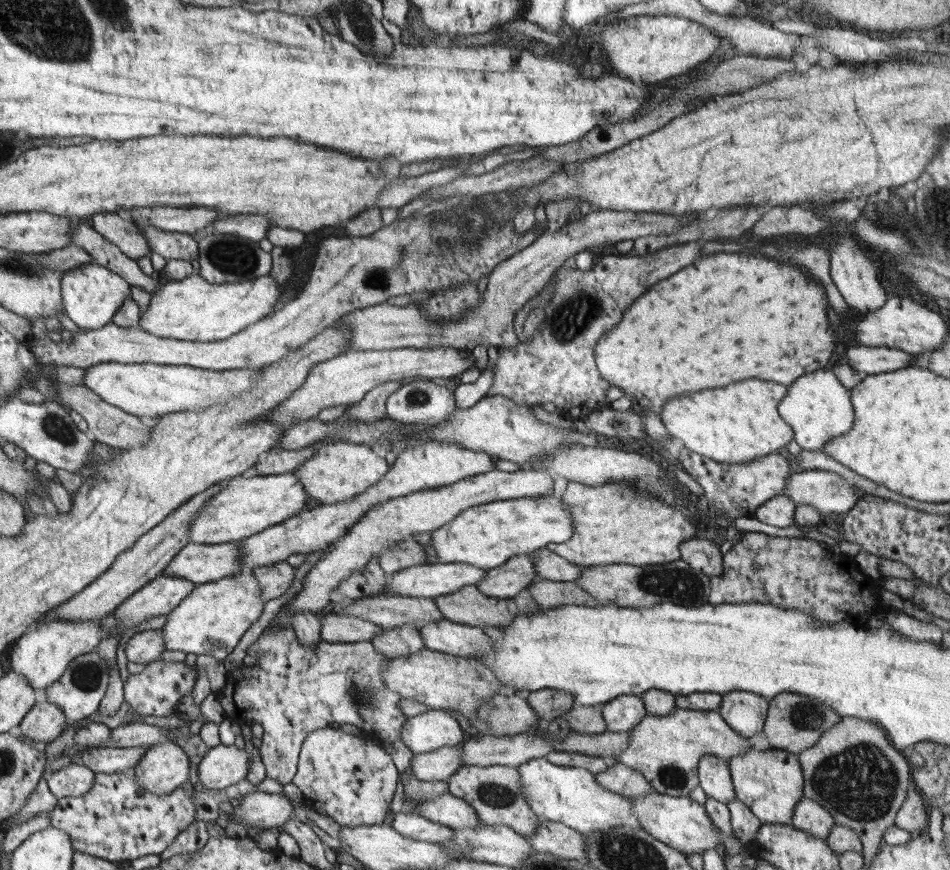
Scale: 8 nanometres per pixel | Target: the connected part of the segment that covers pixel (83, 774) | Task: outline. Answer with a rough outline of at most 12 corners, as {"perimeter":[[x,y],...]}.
{"perimeter":[[77,762],[49,774],[55,798],[91,792],[95,772]]}

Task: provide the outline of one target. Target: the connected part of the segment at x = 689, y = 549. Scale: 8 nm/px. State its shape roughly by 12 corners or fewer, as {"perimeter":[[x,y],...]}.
{"perimeter":[[711,540],[679,544],[679,560],[709,578],[723,574],[723,554]]}

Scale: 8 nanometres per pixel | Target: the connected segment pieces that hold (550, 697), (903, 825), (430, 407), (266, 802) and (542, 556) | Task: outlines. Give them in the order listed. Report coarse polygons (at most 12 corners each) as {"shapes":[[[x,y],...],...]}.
{"shapes":[[[531,692],[527,702],[543,722],[573,710],[569,692]],[[913,786],[893,826],[919,834],[927,830],[923,796]],[[409,382],[387,398],[389,420],[433,428],[455,412],[453,390]],[[253,792],[229,814],[227,838],[295,818],[285,796]],[[535,550],[539,580],[573,582],[583,568],[549,552]]]}

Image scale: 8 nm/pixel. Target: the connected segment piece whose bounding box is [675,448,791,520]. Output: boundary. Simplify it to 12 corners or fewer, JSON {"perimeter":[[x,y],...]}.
{"perimeter":[[681,448],[675,464],[705,506],[747,518],[781,496],[791,466],[779,454],[719,464]]}

